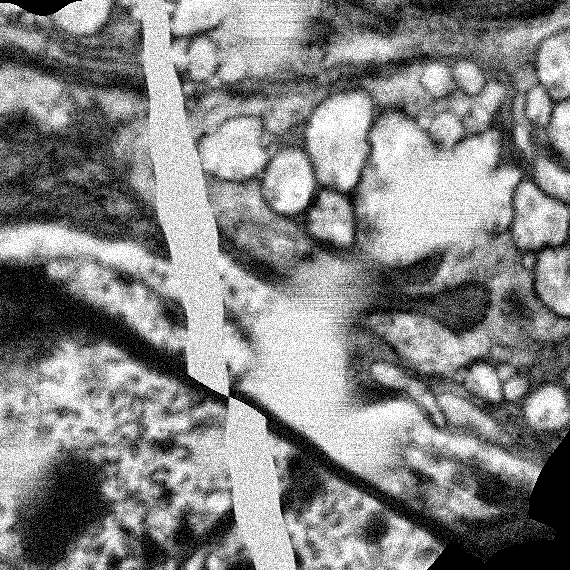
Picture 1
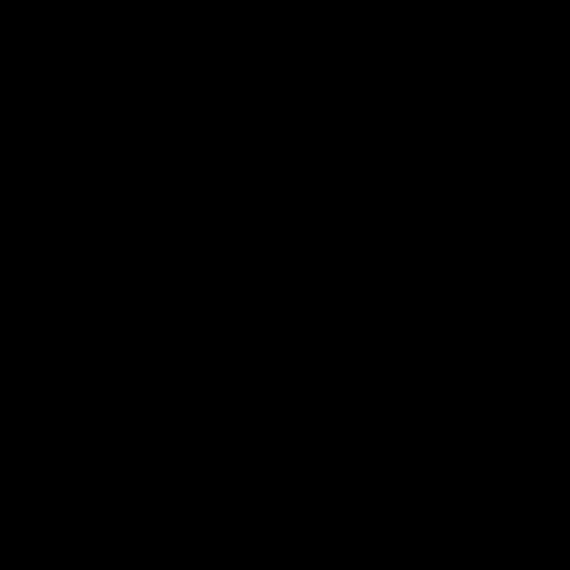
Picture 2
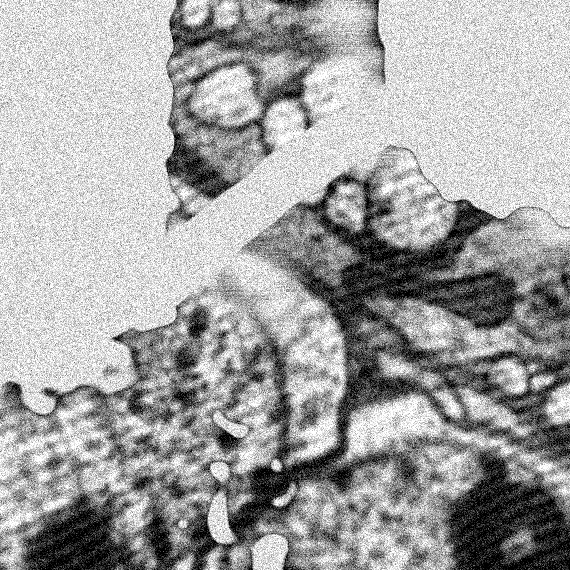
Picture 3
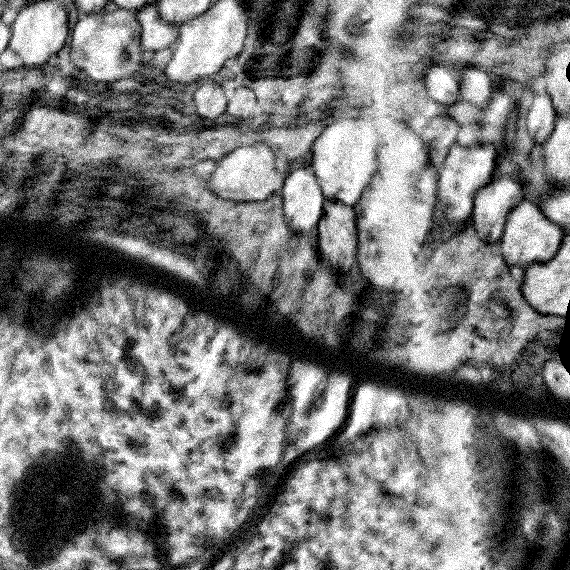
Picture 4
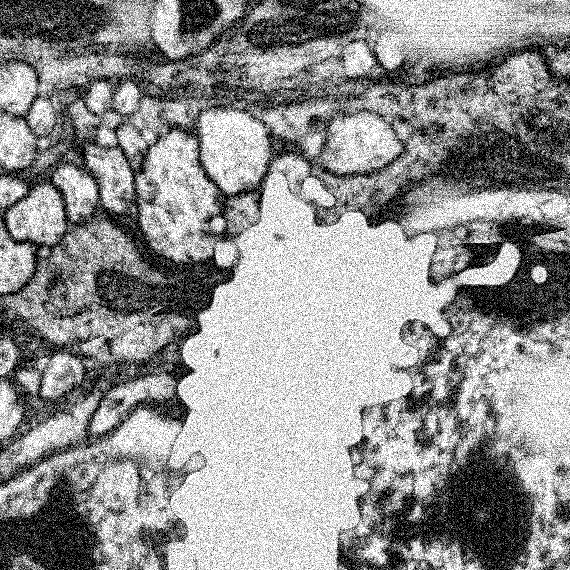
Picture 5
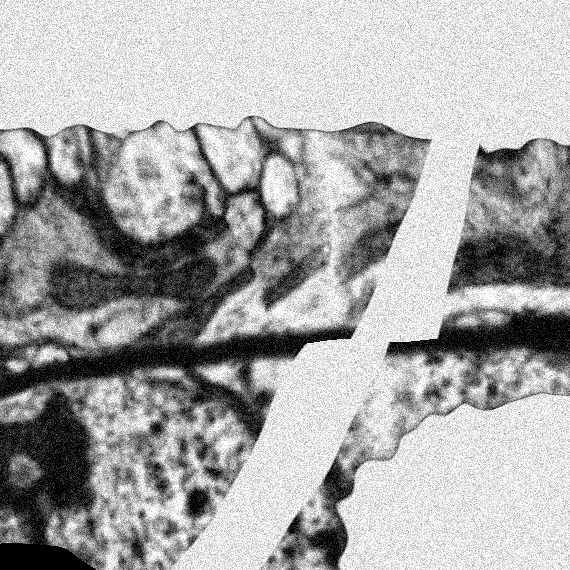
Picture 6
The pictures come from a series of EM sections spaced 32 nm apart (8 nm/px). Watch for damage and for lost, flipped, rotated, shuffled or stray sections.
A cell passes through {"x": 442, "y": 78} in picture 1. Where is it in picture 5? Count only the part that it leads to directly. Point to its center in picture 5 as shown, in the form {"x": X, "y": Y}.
{"x": 126, "y": 99}

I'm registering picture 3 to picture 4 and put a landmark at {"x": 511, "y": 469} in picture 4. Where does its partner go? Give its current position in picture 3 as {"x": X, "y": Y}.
{"x": 501, "y": 503}

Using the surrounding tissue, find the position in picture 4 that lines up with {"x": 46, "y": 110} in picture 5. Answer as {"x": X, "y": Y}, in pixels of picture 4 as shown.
{"x": 537, "y": 110}

